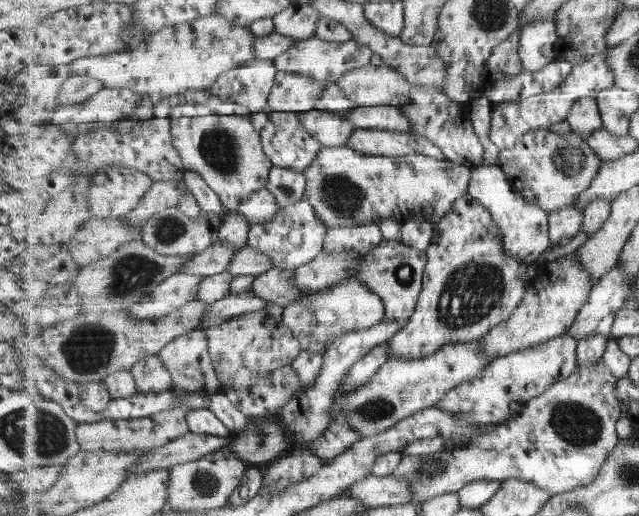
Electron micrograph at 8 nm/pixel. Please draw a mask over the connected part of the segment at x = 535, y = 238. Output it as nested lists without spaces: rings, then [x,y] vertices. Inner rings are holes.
[[[480,165],[472,168],[471,171],[467,195],[493,213],[496,225],[502,228],[505,252],[521,262],[535,263],[536,259],[552,246],[549,234],[550,213],[542,209],[540,204],[528,201],[515,191],[511,180],[498,165]]]

